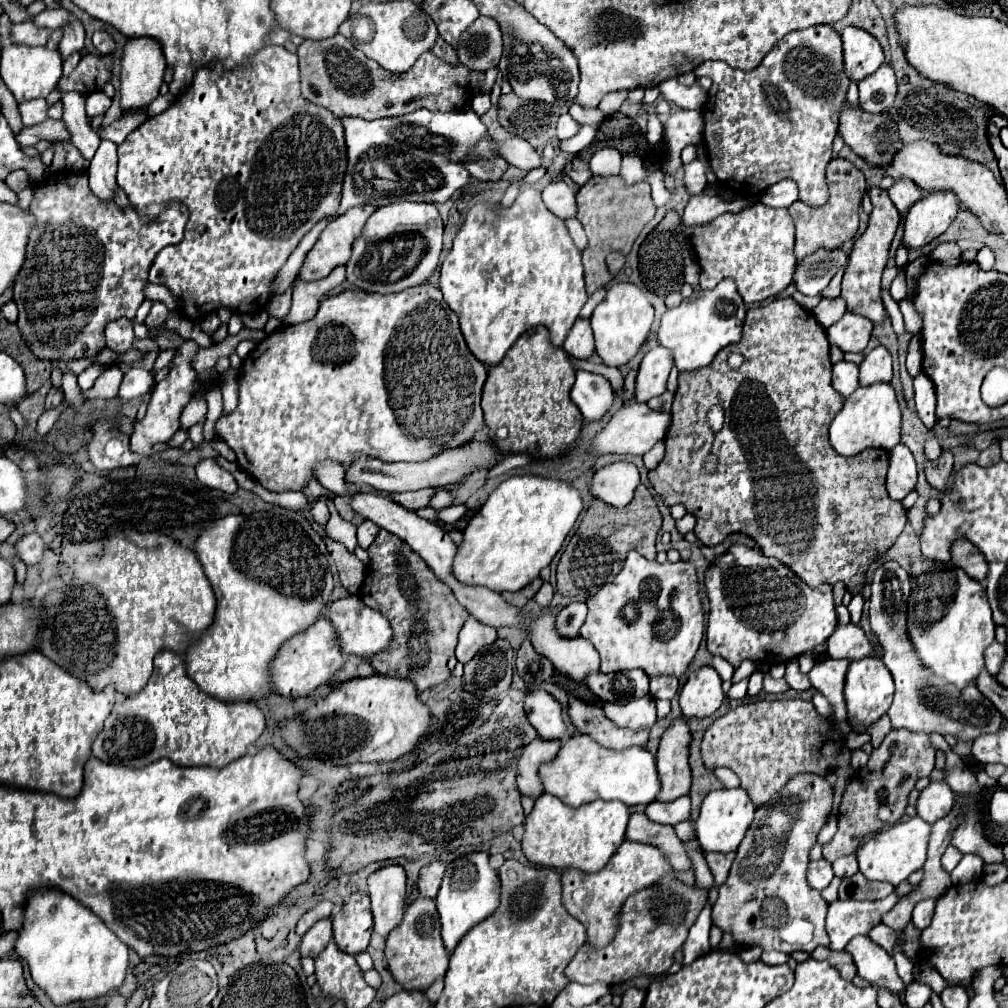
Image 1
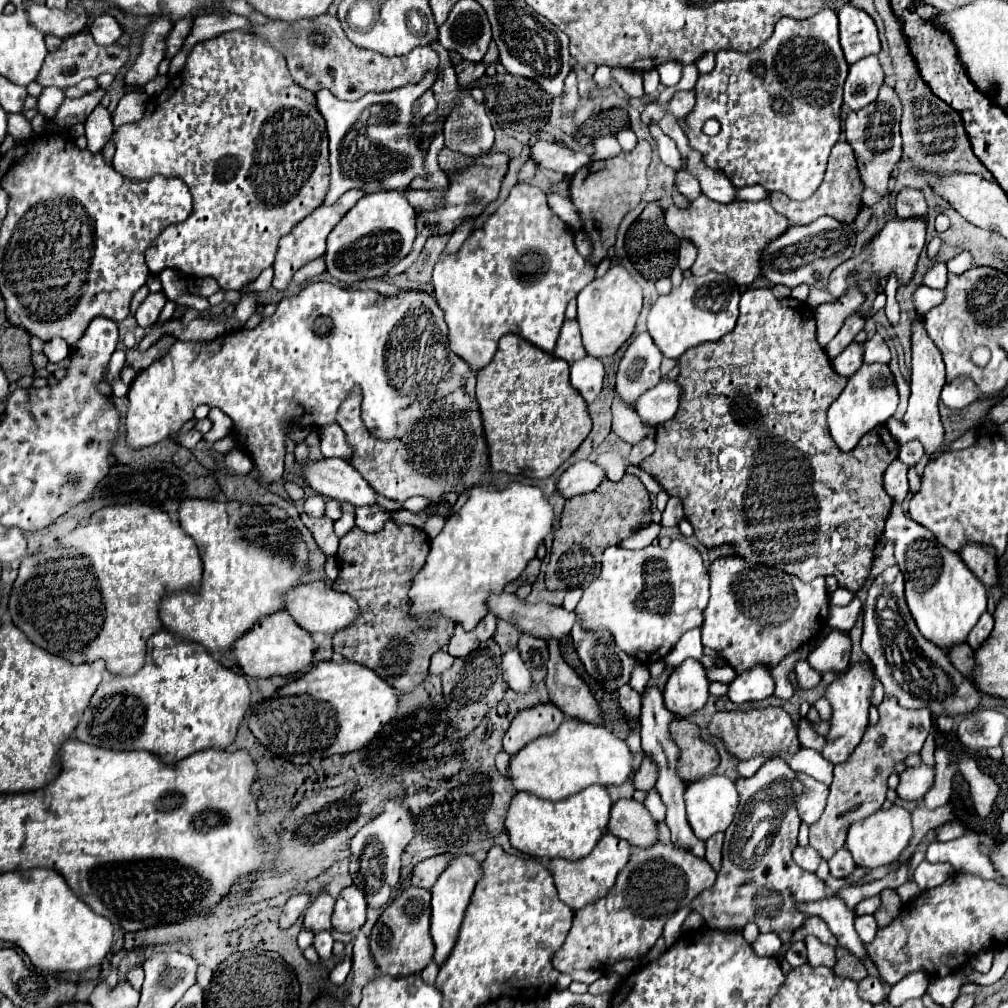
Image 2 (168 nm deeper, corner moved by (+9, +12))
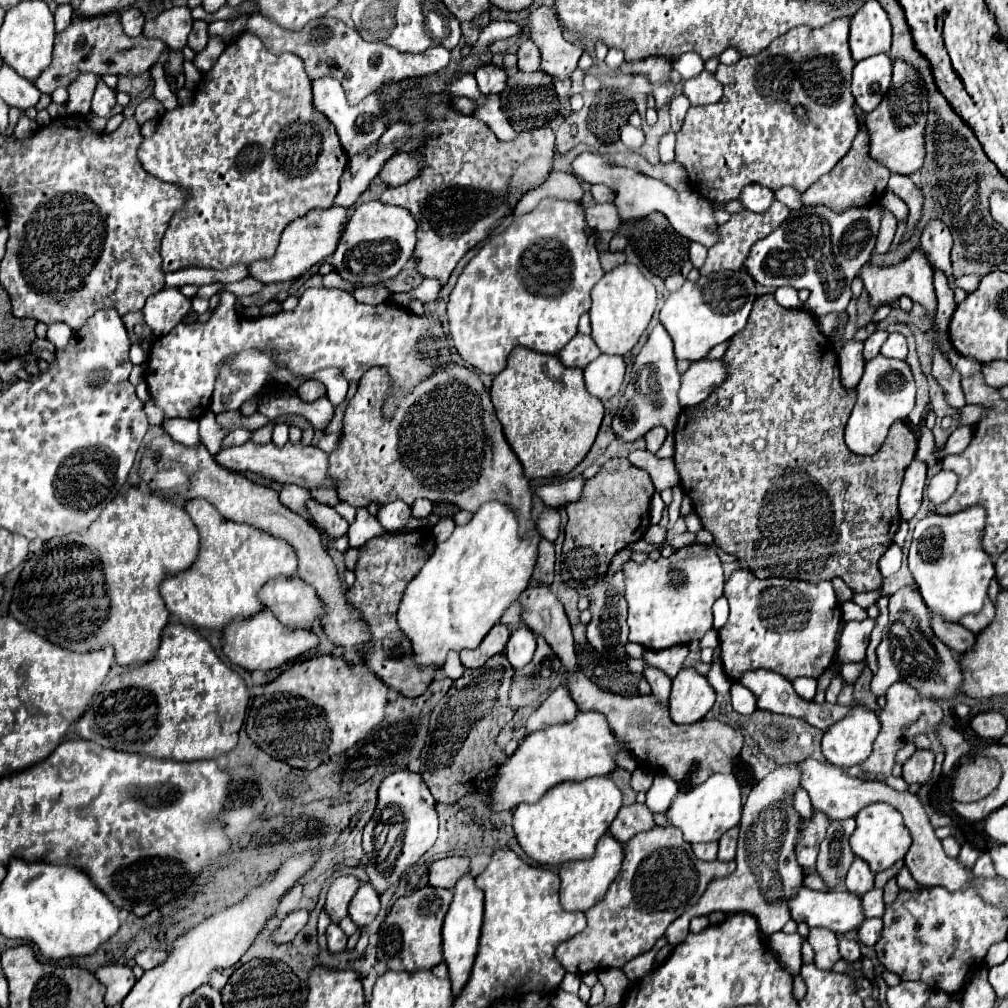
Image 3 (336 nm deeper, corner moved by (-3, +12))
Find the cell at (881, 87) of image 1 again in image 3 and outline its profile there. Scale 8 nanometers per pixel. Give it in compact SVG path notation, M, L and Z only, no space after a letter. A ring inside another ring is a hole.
M876 54L856 62L852 74L852 94L856 104L868 114L884 98L892 80L892 60L888 54Z

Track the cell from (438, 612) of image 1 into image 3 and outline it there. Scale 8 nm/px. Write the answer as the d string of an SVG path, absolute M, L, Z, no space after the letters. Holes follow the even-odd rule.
M420 528L412 532L396 532L396 534L382 534L370 538L364 546L358 548L360 556L356 562L356 582L352 588L346 590L346 602L352 604L360 614L362 620L370 628L370 640L366 642L364 650L364 664L384 680L396 692L416 698L426 692L430 682L436 678L436 666L420 666L416 664L416 656L410 644L410 638L398 626L398 606L406 586L412 578L420 572L426 560L432 556L436 548L436 540L432 530Z

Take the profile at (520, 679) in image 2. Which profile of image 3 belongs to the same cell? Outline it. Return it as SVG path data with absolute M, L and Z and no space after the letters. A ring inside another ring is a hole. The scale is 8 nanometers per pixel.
M518 628L516 632L512 632L506 646L506 654L514 670L522 670L532 660L534 650L536 650L536 636L530 628Z

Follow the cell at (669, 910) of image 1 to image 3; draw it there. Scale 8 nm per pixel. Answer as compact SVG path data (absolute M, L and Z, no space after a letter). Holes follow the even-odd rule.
M656 826L652 832L642 832L640 836L634 836L628 844L624 844L624 862L622 870L616 876L616 880L610 884L608 894L604 900L596 906L592 906L586 912L588 926L584 932L576 934L574 938L562 942L556 948L556 960L564 966L566 972L572 974L586 974L592 970L608 970L608 968L622 968L632 958L648 952L654 948L654 944L664 936L666 928L684 912L690 908L690 896L688 894L702 894L708 884L714 878L722 878L732 874L736 868L734 862L704 862L698 860L690 848L690 844L682 838L682 832L676 826Z

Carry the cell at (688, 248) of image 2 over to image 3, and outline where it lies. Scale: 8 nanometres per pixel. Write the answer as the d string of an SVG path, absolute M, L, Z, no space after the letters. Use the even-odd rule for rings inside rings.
M692 242L690 244L690 260L692 260L694 268L702 268L706 256L708 256L708 248L706 246L702 246L698 242Z

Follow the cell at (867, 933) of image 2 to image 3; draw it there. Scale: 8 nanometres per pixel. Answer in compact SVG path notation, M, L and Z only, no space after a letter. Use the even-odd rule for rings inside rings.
M868 918L868 920L864 920L864 924L860 926L858 936L860 936L860 940L862 940L866 946L874 946L874 944L878 942L878 938L882 936L882 928L884 928L882 918Z

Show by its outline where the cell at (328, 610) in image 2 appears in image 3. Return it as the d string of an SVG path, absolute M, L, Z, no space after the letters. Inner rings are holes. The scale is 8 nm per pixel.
M276 578L260 590L260 600L288 628L312 628L326 608L318 592L302 578Z

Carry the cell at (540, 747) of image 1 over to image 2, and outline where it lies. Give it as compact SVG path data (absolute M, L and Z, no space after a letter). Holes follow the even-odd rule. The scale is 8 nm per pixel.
M550 702L536 704L516 714L512 720L506 736L504 736L504 750L514 756L520 748L542 734L552 734L564 722L564 714Z

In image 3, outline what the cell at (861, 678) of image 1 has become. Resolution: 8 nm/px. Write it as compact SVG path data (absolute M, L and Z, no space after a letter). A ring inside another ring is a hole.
M854 702L848 714L826 730L822 738L822 752L830 764L840 768L862 764L872 752L878 730L880 722L876 712Z

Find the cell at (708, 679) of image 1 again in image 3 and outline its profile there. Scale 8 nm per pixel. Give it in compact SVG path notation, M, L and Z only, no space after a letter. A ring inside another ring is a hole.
M684 668L672 680L670 716L676 724L692 724L702 720L714 706L716 692L708 680L694 668Z

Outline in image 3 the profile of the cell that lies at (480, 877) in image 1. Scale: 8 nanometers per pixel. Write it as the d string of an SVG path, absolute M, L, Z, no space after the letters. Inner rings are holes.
M464 874L458 882L456 888L452 890L454 898L450 902L448 914L444 918L442 927L442 949L443 960L448 964L448 972L450 972L450 982L452 982L452 994L458 996L462 986L468 982L470 970L472 970L472 962L478 950L478 936L480 936L480 926L482 926L482 906L484 906L484 894L482 890L474 884L474 876L472 874Z

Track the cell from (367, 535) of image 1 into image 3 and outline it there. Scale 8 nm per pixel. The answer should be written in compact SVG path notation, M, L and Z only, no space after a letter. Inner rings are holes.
M402 500L378 508L378 522L386 532L396 532L398 528L404 528L410 522L410 518L412 518L412 508Z

